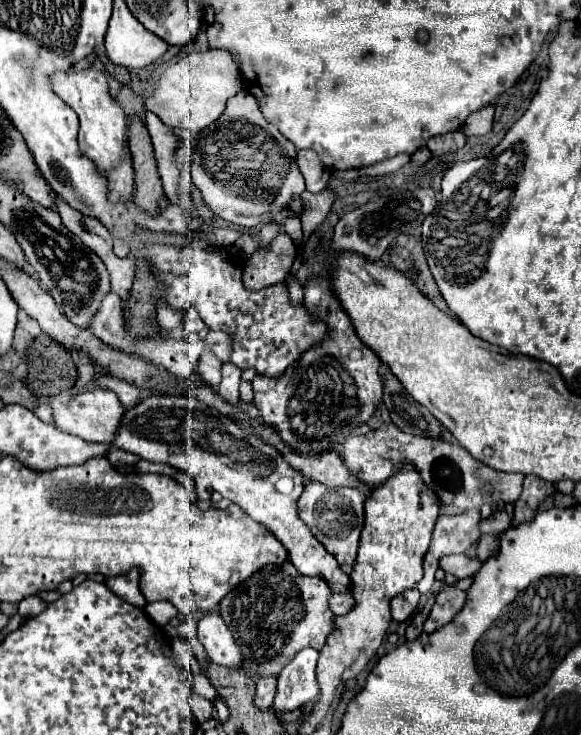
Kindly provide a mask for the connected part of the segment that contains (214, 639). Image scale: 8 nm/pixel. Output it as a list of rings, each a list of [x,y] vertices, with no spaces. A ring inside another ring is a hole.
[[[208,614],[198,622],[198,640],[214,664],[226,666],[228,670],[244,670],[242,650],[220,614]]]

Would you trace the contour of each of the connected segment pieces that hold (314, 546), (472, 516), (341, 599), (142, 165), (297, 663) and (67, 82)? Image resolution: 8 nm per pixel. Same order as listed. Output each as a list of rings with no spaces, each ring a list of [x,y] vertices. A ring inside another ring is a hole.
[[[148,396],[134,408],[126,410],[112,446],[138,454],[150,462],[166,462],[174,468],[186,470],[196,480],[198,492],[220,492],[224,498],[242,506],[252,520],[264,524],[284,544],[290,562],[300,574],[320,576],[338,592],[350,590],[348,574],[340,570],[336,558],[326,552],[298,516],[296,502],[304,490],[302,474],[294,470],[274,446],[246,434],[234,424],[234,420],[218,414],[218,410],[206,406],[196,396]],[[286,478],[290,478],[288,490],[280,488],[280,482]]]
[[[466,510],[460,516],[440,516],[434,526],[434,538],[424,558],[424,578],[418,582],[422,594],[430,594],[434,586],[438,562],[446,554],[464,554],[480,538],[482,516],[478,510]]]
[[[332,592],[332,596],[330,596],[330,610],[336,616],[348,614],[352,610],[352,606],[354,606],[352,594],[336,594],[336,592]]]
[[[132,118],[128,138],[130,138],[128,146],[134,158],[134,170],[136,170],[134,202],[146,212],[154,214],[154,210],[158,210],[158,200],[164,196],[164,190],[156,170],[156,158],[154,158],[150,134],[138,118]]]
[[[304,648],[296,654],[296,658],[280,672],[278,676],[278,692],[274,698],[274,712],[300,708],[302,704],[318,698],[318,682],[316,682],[316,662],[318,650]]]
[[[86,68],[86,70],[66,70],[66,72],[54,72],[50,76],[52,90],[78,114],[80,118],[80,150],[84,156],[88,156],[102,174],[110,174],[114,166],[118,166],[120,156],[124,154],[124,138],[128,132],[126,116],[118,100],[110,96],[108,80],[104,72]]]

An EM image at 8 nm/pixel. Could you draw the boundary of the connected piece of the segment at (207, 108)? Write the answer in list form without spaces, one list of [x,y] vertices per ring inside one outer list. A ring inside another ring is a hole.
[[[228,50],[188,52],[176,64],[168,64],[164,72],[156,72],[150,84],[150,94],[144,96],[144,104],[164,124],[182,128],[188,132],[202,132],[214,124],[226,108],[226,100],[242,88],[240,72]]]

